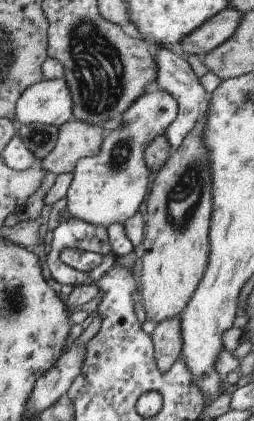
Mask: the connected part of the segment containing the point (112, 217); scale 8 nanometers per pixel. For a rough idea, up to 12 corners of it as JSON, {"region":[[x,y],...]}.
{"region":[[149,82],[75,164],[69,219],[103,227],[137,213],[149,172],[141,151],[177,104]]}

